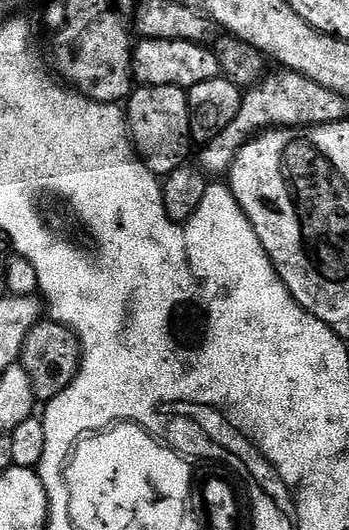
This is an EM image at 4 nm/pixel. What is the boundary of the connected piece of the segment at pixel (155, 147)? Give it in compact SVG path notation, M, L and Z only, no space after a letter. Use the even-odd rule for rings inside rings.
M144 85L125 101L125 112L130 139L148 168L166 175L184 164L183 156L193 145L187 90L176 85Z

